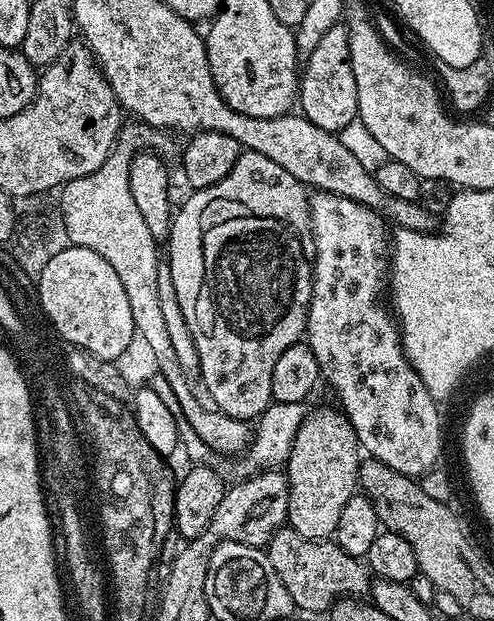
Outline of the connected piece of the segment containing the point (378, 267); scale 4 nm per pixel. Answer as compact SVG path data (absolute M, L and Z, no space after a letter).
M318 191L310 197L310 230L314 236L314 294L310 300L304 341L305 344L309 345L312 355L316 355L321 380L325 384L327 381L342 399L342 403L340 403L341 410L352 423L352 427L358 436L359 446L365 452L367 449L370 452L367 454L373 460L388 463L388 467L392 467L392 471L400 471L406 477L418 479L421 478L423 473L439 464L438 456L442 453L442 417L438 414L439 402L428 391L428 387L424 387L420 375L416 375L416 371L410 366L410 361L406 357L406 352L402 350L402 335L393 312L388 308L385 300L383 300L384 302L378 301L378 296L381 293L383 296L384 278L388 273L388 237L387 234L386 237L382 234L382 229L374 222L374 217L376 217L375 210L356 203L347 197L338 197L335 193Z

